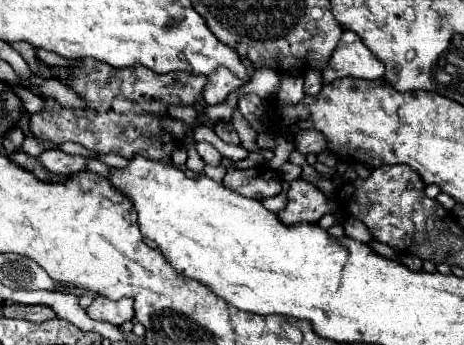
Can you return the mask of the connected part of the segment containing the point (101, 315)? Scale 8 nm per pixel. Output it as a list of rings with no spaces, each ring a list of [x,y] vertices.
[[[96,297],[92,301],[92,305],[86,309],[86,313],[88,313],[90,319],[122,325],[122,323],[126,323],[134,317],[134,307],[132,305],[134,305],[134,301],[130,297],[118,299],[118,301],[110,301],[106,297]]]

